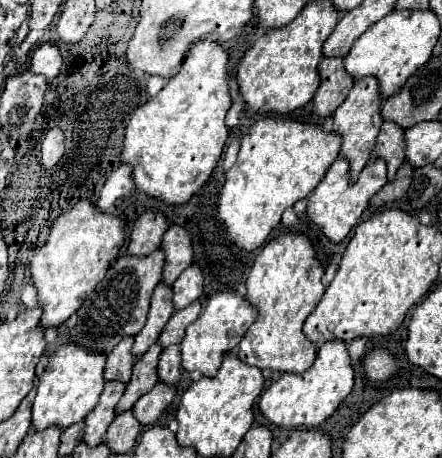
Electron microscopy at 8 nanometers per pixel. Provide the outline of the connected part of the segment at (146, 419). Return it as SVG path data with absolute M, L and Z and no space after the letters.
M158 382L150 392L146 392L132 408L132 414L138 418L138 422L142 426L152 426L158 422L160 414L164 412L164 408L172 402L176 394L174 386L162 386L162 382Z

